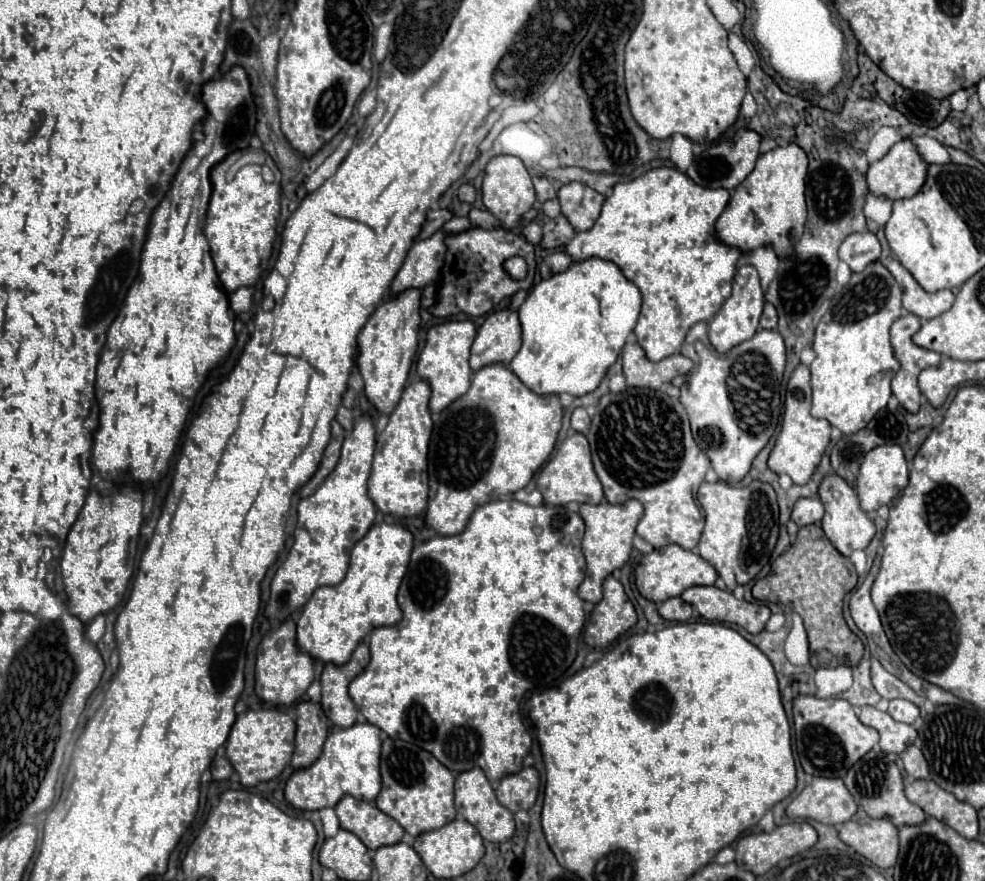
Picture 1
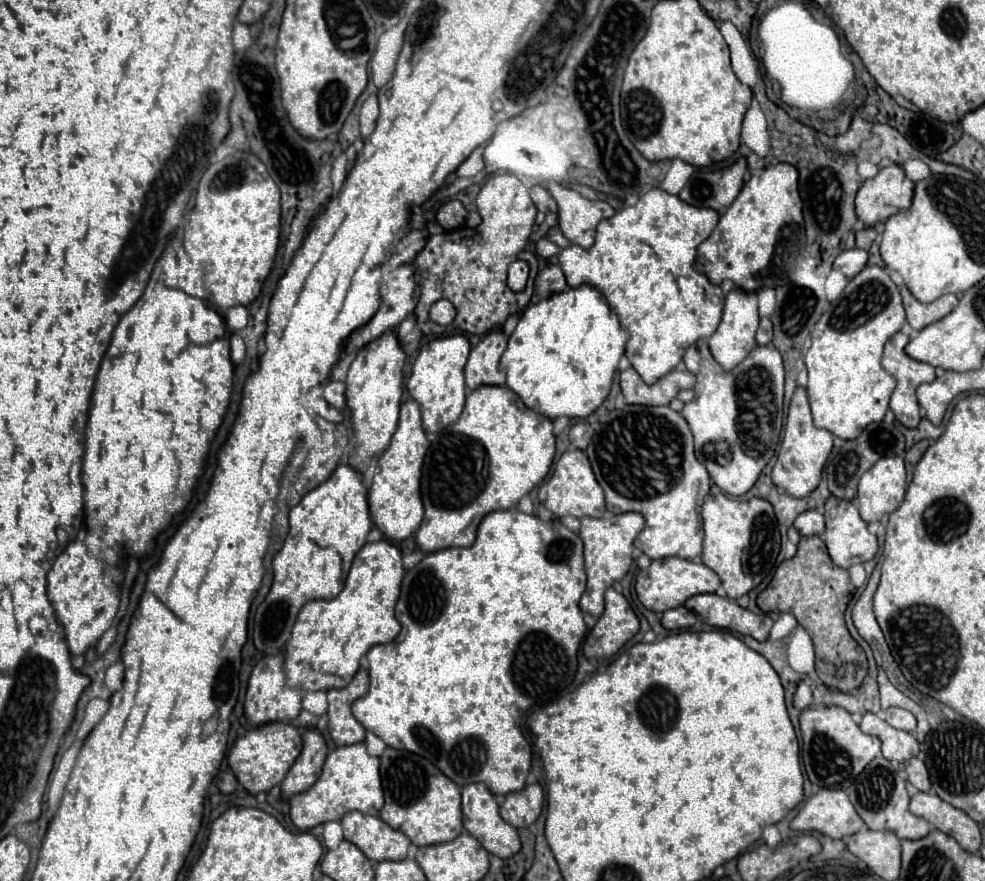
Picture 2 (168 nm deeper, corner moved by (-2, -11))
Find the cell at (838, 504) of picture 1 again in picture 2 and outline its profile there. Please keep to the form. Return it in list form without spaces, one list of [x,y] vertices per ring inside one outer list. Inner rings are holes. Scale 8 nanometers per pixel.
[[[829,496],[829,500],[825,502],[825,524],[827,524],[825,544],[827,544],[827,550],[829,550],[833,564],[837,564],[841,568],[849,568],[849,566],[859,564],[859,562],[863,564],[877,554],[877,550],[879,550],[877,536],[873,536],[867,530],[867,524],[861,520],[857,508],[851,502]]]

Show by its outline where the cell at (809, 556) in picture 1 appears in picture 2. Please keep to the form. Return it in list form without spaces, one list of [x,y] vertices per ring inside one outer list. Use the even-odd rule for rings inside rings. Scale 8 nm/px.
[[[803,536],[797,554],[777,566],[771,584],[757,596],[757,606],[763,612],[791,612],[811,634],[817,658],[833,658],[833,650],[837,650],[841,666],[857,666],[857,654],[865,652],[853,650],[855,640],[843,618],[853,592],[855,586],[849,580],[849,572],[831,562],[825,542],[819,536]]]

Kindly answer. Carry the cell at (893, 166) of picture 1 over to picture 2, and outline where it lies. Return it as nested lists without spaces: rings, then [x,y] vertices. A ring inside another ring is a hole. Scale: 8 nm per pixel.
[[[891,164],[891,166],[881,168],[877,172],[877,176],[865,180],[863,186],[861,186],[861,190],[857,192],[857,198],[855,198],[857,220],[861,220],[865,228],[871,228],[877,222],[885,222],[893,214],[909,210],[911,198],[913,198],[913,188],[915,188],[915,184],[905,176],[905,172],[903,172],[901,166]]]

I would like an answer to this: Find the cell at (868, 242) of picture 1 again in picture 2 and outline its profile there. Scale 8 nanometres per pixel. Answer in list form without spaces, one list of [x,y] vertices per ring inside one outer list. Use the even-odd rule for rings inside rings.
[[[851,248],[851,250],[843,250],[833,266],[837,266],[839,272],[843,272],[847,278],[853,278],[855,274],[859,274],[867,264],[867,252],[861,248]]]

